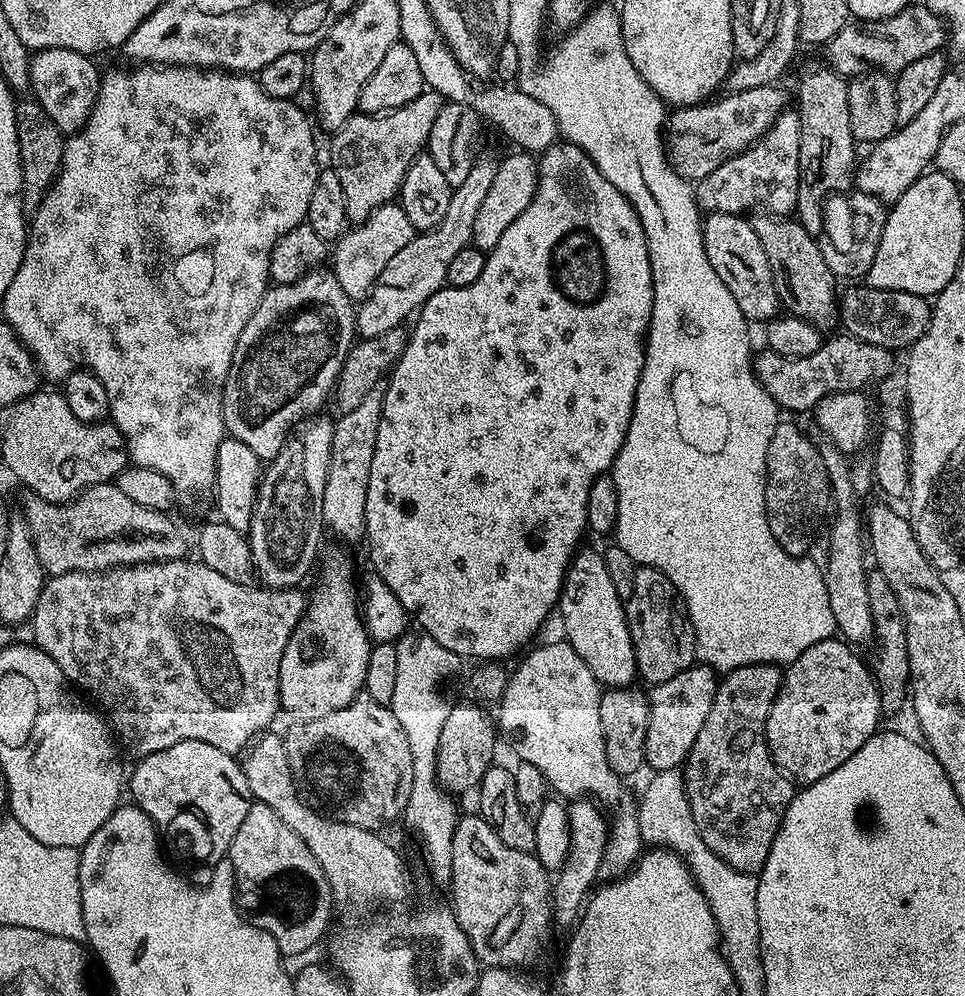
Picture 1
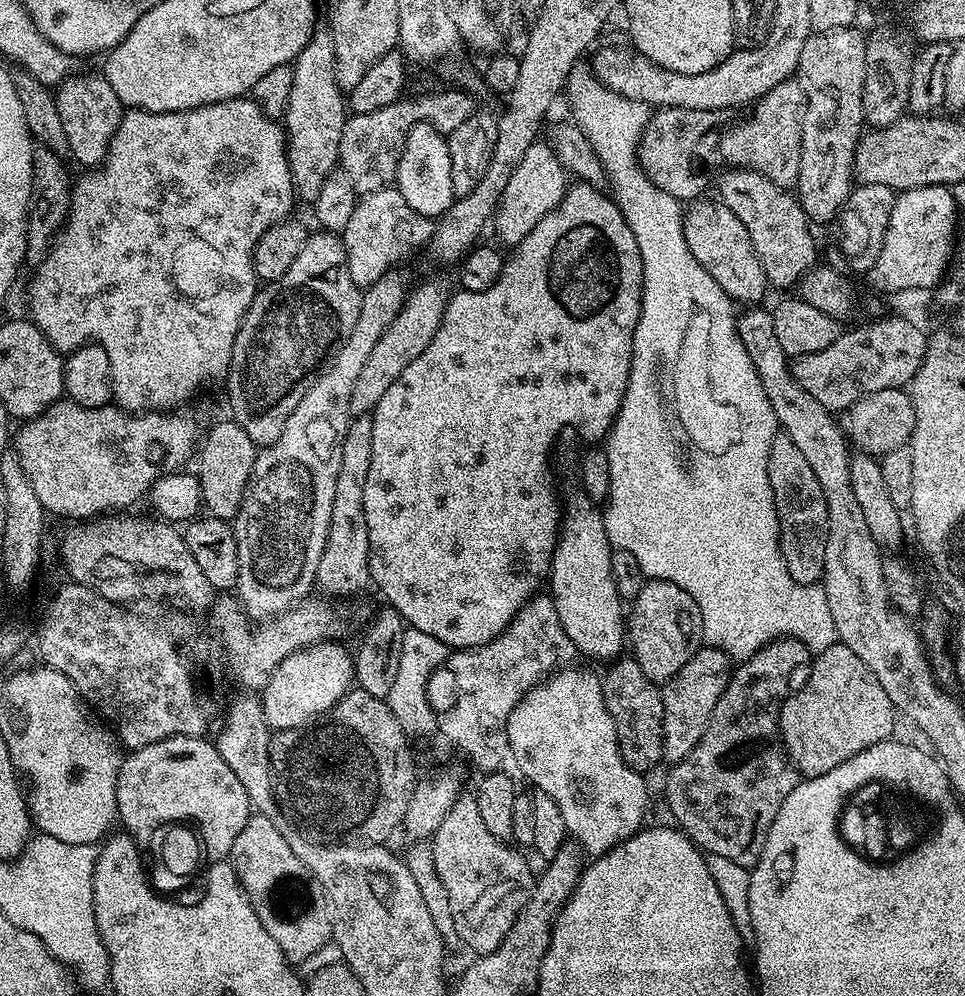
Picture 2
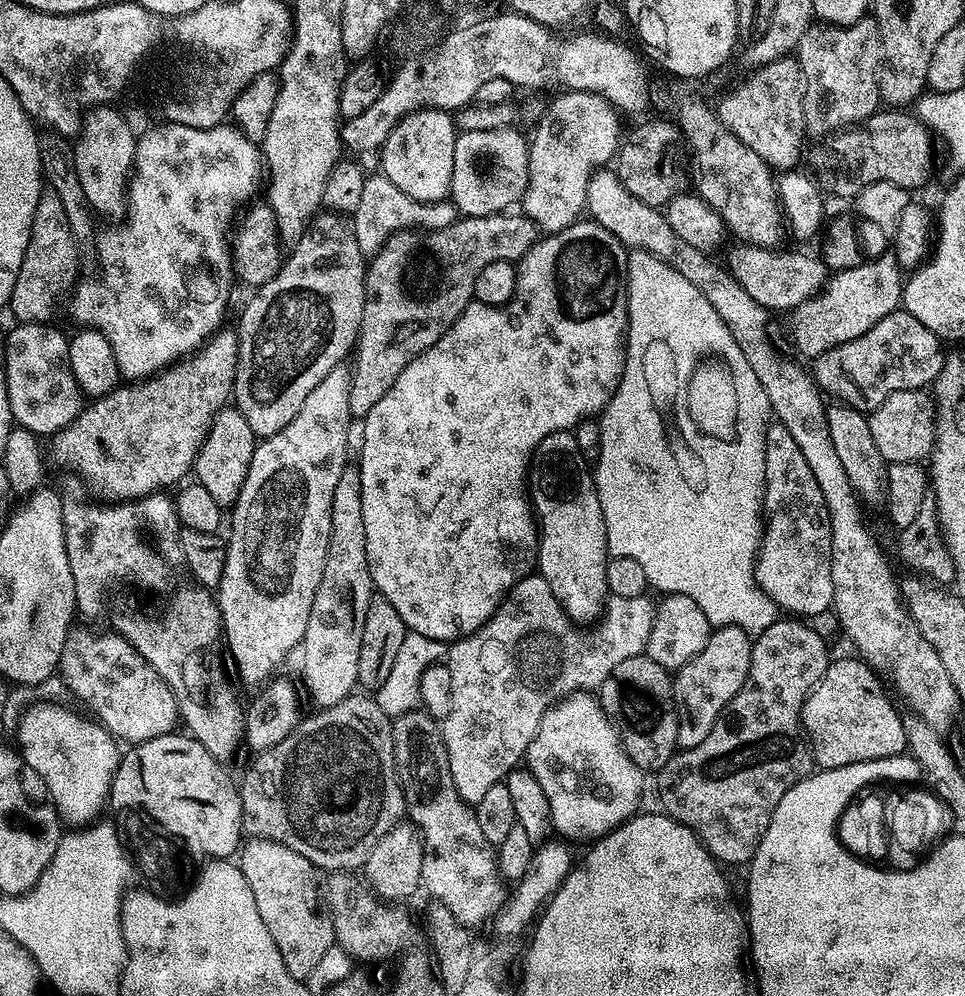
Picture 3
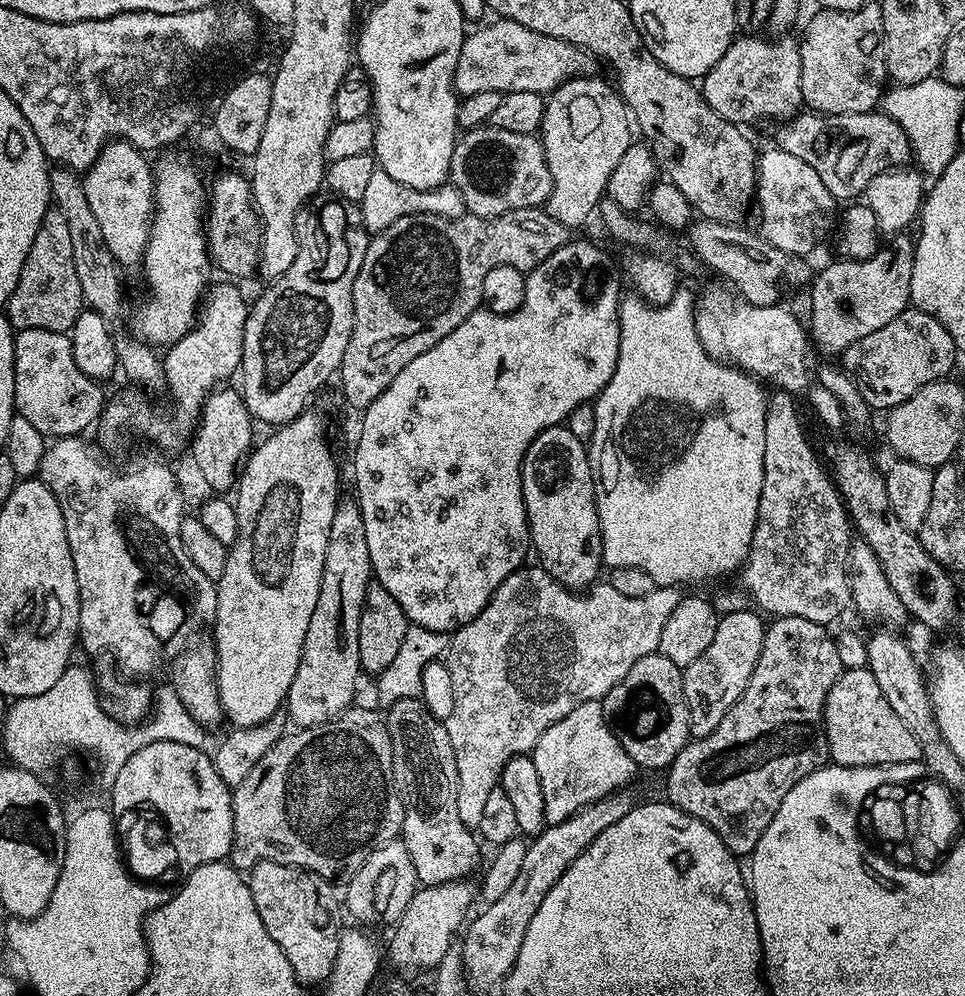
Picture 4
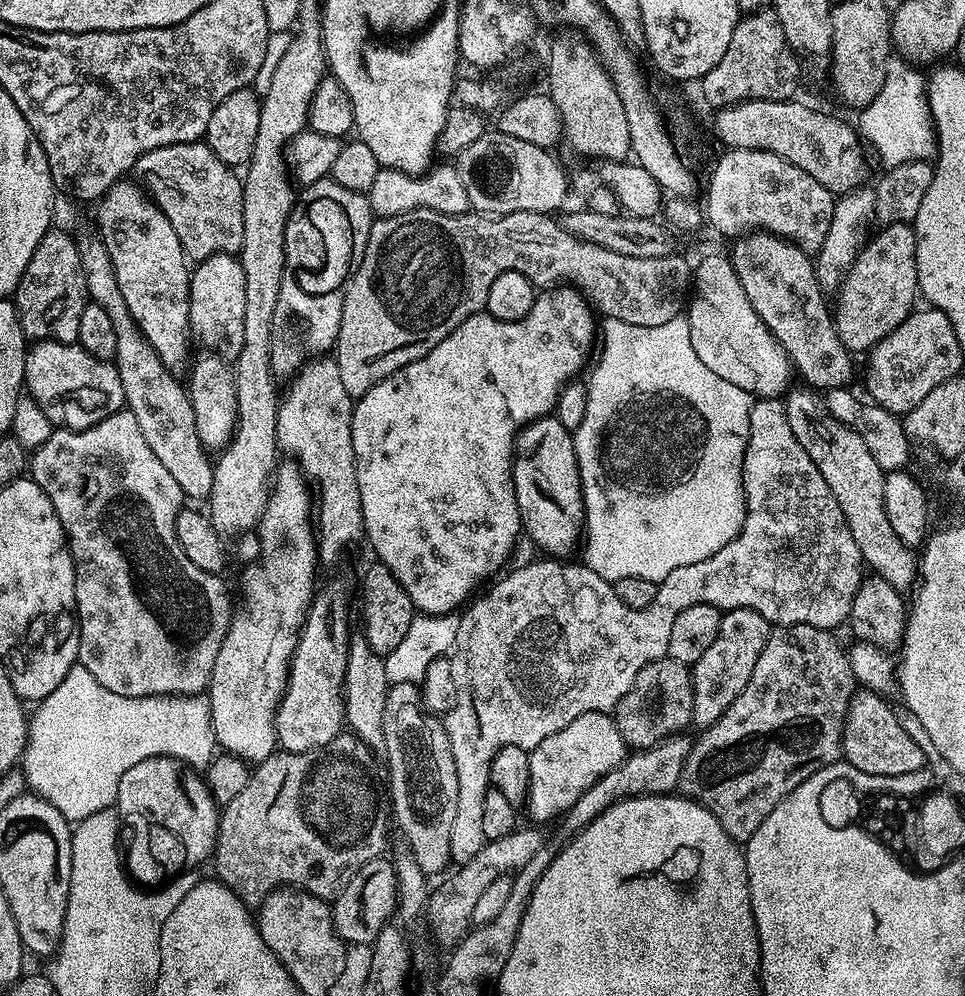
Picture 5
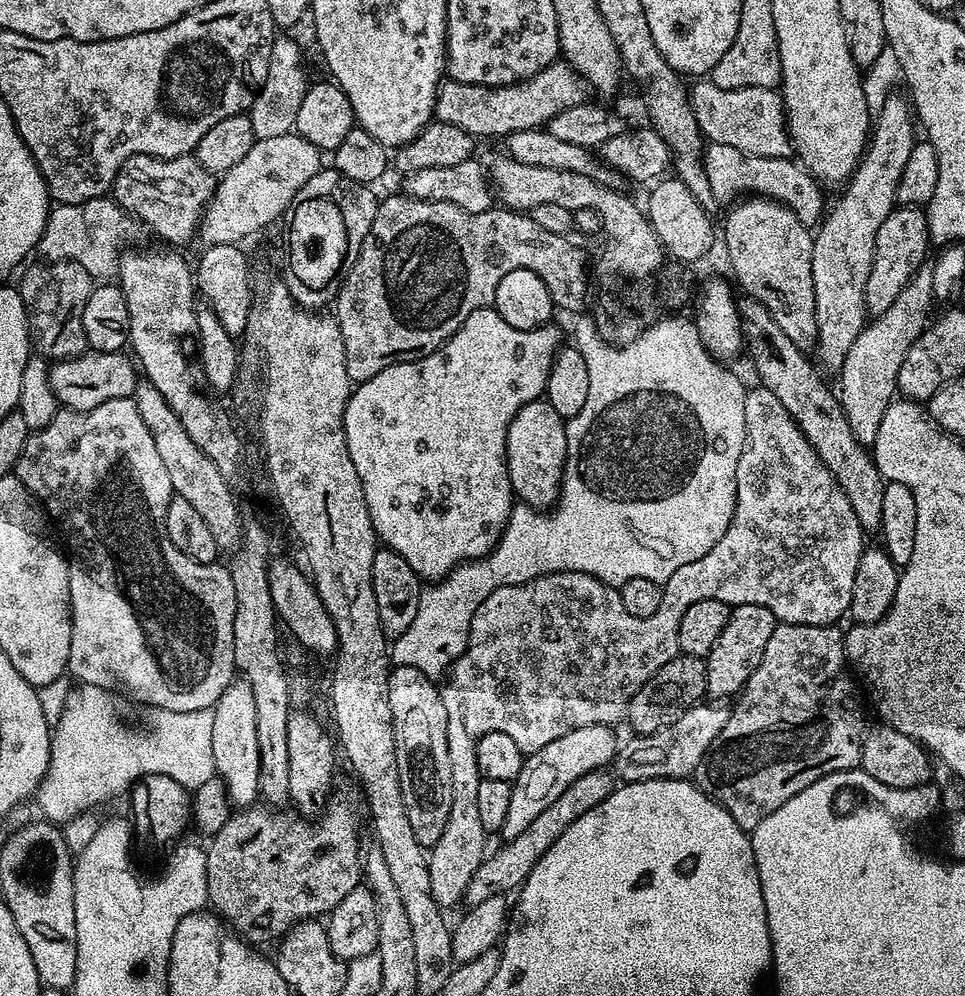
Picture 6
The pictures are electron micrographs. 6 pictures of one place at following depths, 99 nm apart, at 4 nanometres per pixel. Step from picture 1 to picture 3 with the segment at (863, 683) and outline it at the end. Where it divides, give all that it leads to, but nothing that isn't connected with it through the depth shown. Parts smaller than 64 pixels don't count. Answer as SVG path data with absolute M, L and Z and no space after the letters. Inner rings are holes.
M859 658L833 659L829 663L824 677L812 687L812 691L804 700L802 713L802 727L812 750L812 759L821 769L850 766L854 762L866 762L874 758L898 756L907 749L904 716L892 705L893 697L891 695L888 697L883 687L885 688L885 685L881 677Z

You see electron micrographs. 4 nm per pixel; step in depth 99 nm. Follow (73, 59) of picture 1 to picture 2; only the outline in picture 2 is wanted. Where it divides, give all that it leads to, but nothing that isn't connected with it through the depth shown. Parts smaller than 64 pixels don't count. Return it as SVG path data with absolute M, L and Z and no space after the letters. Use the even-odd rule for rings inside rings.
M73 74L58 85L54 95L56 97L56 105L58 106L58 118L62 118L62 130L66 134L70 156L73 156L80 164L103 165L104 156L108 153L108 147L118 130L122 115L120 99L118 94L114 94L114 89L111 88L110 82L106 82L103 74L96 74L96 76Z

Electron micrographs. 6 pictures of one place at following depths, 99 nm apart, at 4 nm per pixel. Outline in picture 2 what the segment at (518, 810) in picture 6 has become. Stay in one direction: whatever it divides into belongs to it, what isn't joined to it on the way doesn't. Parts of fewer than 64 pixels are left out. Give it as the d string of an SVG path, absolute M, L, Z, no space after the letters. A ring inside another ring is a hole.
M565 666L553 672L522 697L508 719L508 750L521 774L533 784L531 787L550 794L550 798L558 802L558 810L562 810L562 818L566 818L569 837L576 839L575 843L585 853L588 851L589 857L595 858L645 827L648 788L644 785L645 777L622 758L614 718L610 718L606 710L601 677L576 667Z

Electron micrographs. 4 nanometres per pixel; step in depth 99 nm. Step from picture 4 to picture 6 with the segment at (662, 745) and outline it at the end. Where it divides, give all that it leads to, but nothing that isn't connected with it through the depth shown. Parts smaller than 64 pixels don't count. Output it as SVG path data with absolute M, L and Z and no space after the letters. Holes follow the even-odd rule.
M681 654L666 662L666 666L662 666L662 670L654 674L654 678L646 681L628 704L626 720L627 723L632 723L631 731L645 736L678 722L678 718L686 714L686 710L690 710L705 699L708 690L707 670L707 663L699 656Z

